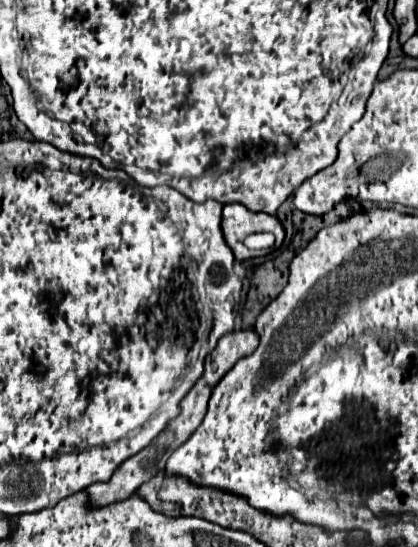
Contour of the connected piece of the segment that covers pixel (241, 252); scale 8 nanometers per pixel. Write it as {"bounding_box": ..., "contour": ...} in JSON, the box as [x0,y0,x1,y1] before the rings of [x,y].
{"bounding_box":[222,205,284,261],"contour":[[[224,205],[222,233],[238,261],[252,259],[252,253],[254,253],[244,245],[244,237],[250,233],[262,233],[262,231],[268,231],[276,237],[274,247],[282,245],[284,229],[276,217],[268,217],[268,213],[248,213],[248,209],[244,209],[242,205]]]}

